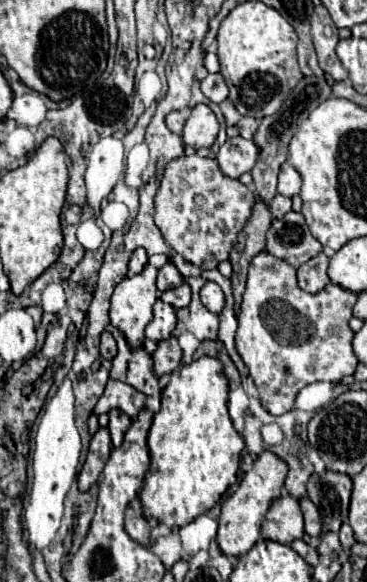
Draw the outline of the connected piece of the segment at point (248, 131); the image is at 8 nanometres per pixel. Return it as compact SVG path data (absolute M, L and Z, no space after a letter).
M242 117L240 121L238 121L238 131L240 131L240 135L244 137L244 139L252 139L254 137L254 133L256 133L256 129L258 129L258 119L252 119L252 117Z

